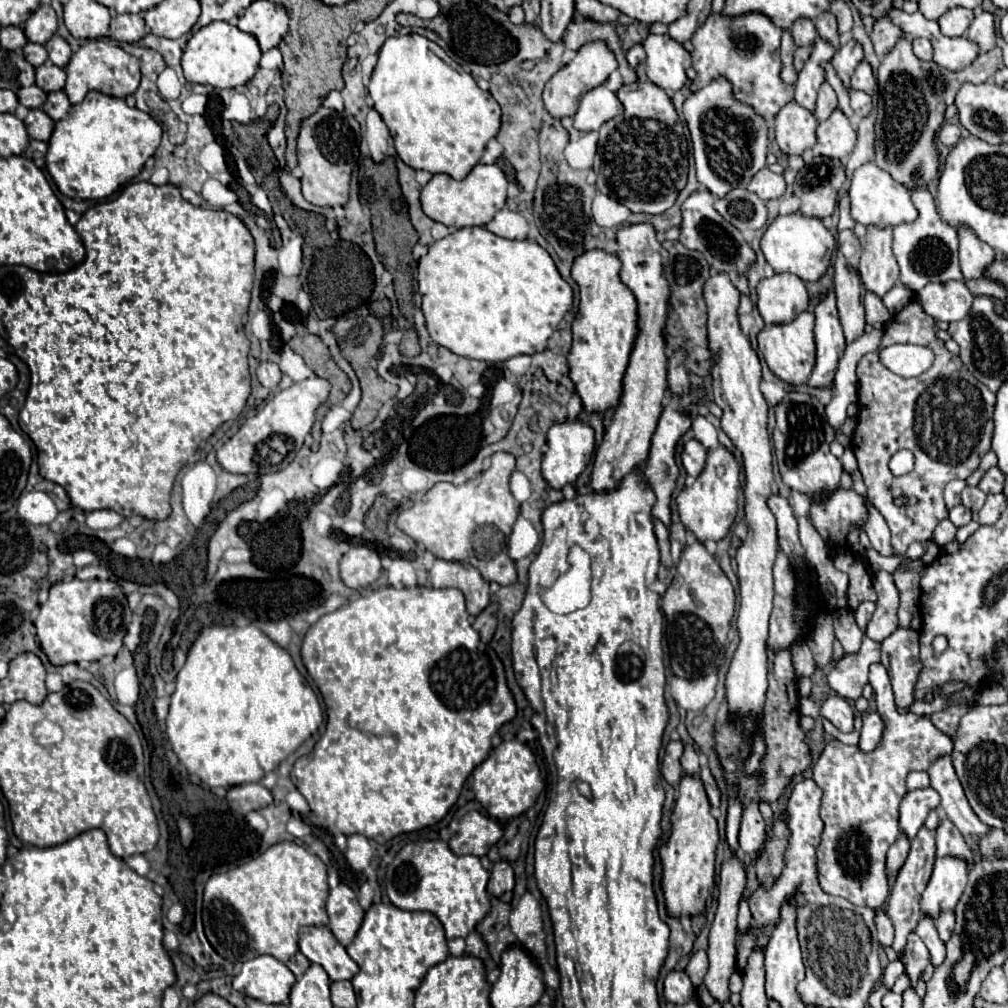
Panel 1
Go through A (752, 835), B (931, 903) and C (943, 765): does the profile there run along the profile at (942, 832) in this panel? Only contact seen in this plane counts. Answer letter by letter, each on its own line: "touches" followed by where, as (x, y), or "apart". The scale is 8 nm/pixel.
A: apart
B: touches (954, 857)
C: touches (959, 830)

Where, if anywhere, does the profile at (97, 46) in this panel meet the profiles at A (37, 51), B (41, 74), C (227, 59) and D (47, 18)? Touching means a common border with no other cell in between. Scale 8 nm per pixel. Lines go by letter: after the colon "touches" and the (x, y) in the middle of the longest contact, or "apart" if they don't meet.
A: apart
B: touches (65, 79)
C: apart
D: apart

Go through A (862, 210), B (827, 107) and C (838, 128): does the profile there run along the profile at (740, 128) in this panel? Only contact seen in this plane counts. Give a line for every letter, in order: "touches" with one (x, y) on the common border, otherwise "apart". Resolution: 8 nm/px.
A: apart
B: apart
C: apart

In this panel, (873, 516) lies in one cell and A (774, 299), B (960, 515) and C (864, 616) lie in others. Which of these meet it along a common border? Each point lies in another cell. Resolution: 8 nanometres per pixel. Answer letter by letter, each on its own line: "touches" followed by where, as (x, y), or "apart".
A: apart
B: apart
C: apart

